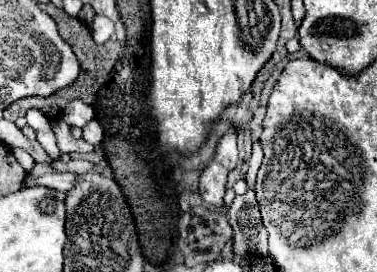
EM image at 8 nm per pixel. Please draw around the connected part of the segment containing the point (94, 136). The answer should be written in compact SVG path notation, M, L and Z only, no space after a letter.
M96 119L86 123L82 127L82 131L84 131L84 141L88 141L90 145L100 145L102 139L104 139L104 129L102 129L102 125Z

